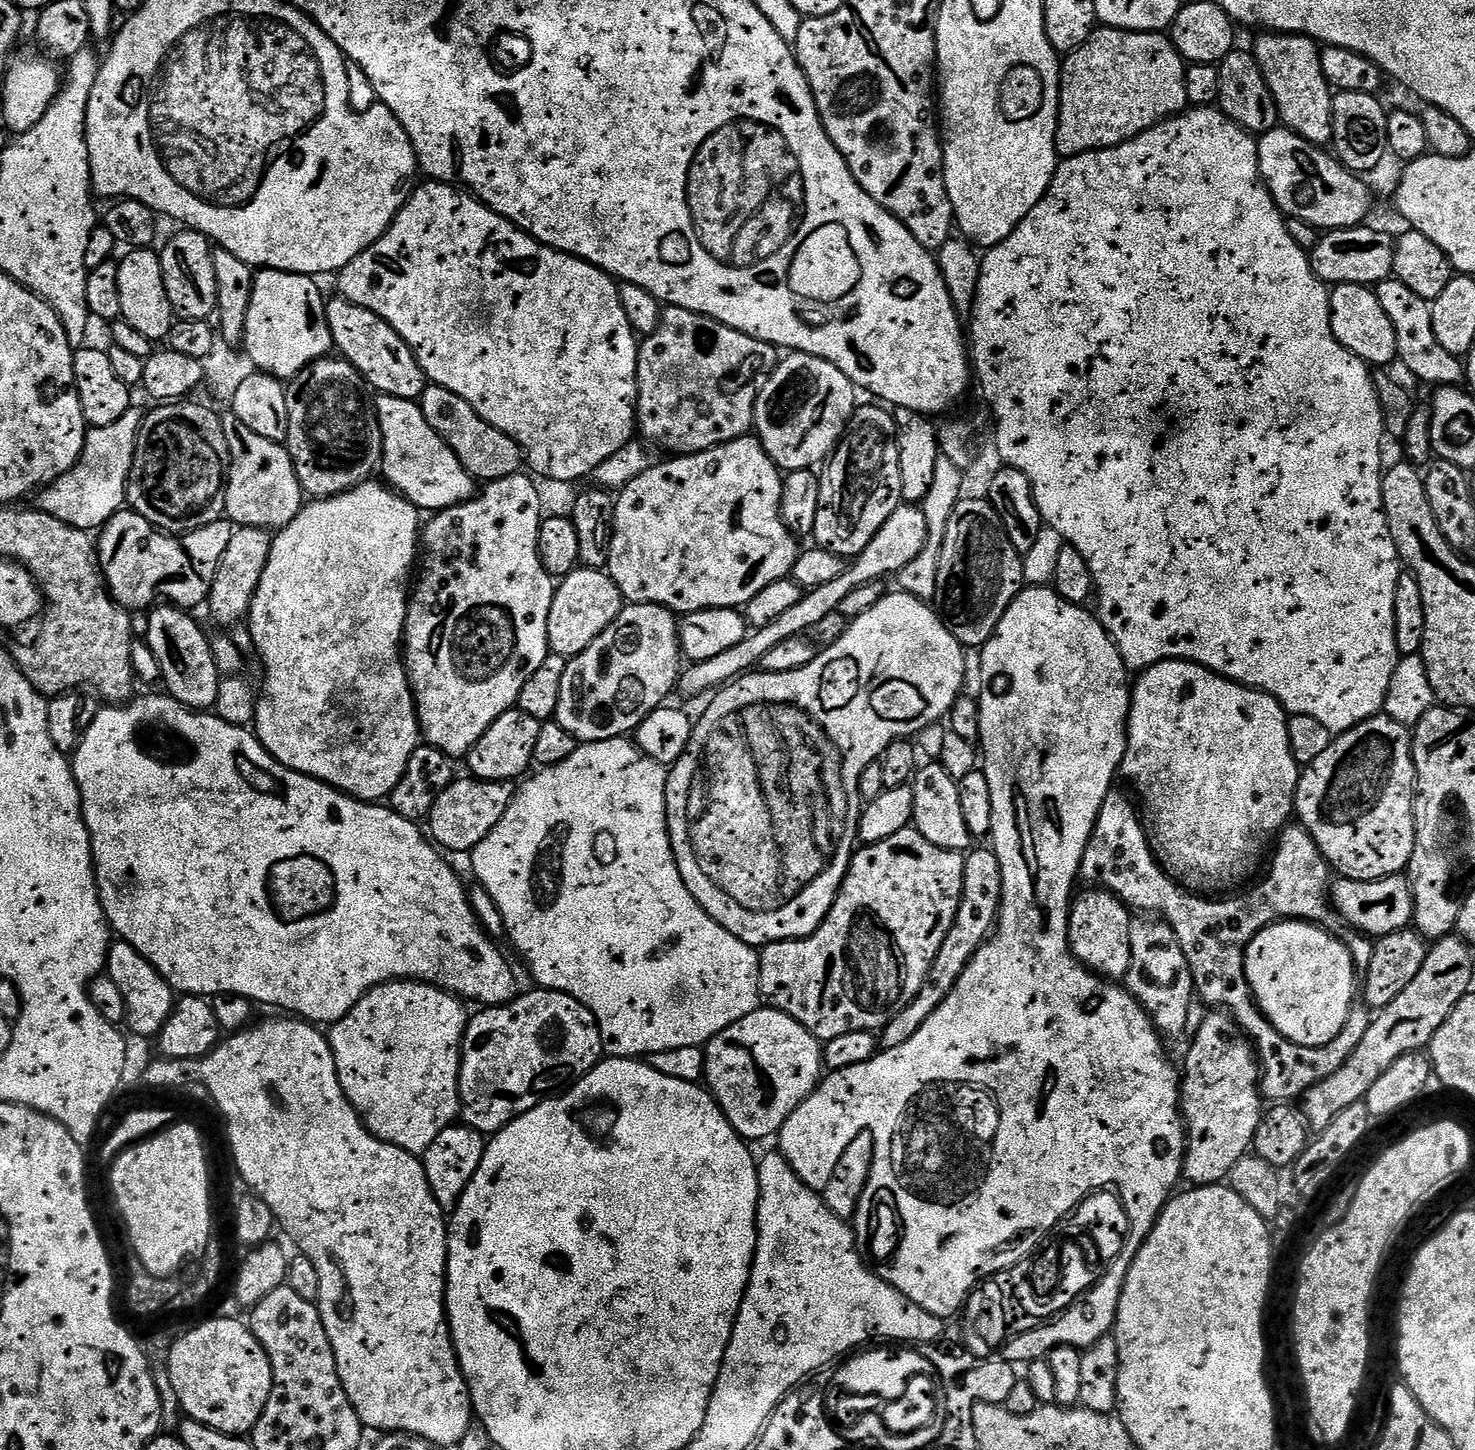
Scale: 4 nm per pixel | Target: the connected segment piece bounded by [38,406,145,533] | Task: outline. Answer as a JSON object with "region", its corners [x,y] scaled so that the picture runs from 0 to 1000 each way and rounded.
{"region":[[[87,281],[85,286],[83,286],[83,288],[77,291],[77,294],[59,296],[57,310],[52,321],[26,340],[28,342],[26,350],[28,353],[34,354],[53,366],[62,368],[70,364],[78,353],[85,350],[87,328],[91,319],[92,303],[95,299],[95,292],[98,288],[98,285],[94,284],[94,281]]]}

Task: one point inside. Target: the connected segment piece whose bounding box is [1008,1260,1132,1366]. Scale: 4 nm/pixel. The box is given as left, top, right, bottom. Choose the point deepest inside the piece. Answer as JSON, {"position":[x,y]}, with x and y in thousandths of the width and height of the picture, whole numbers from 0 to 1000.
{"position":[734,916]}

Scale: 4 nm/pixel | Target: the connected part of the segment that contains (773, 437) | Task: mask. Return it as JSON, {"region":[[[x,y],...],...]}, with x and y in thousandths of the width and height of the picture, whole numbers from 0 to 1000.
{"region":[[[537,243],[532,246],[534,246],[532,248],[531,246],[523,259],[515,266],[511,298],[527,323],[534,326],[540,326],[544,323],[553,323],[561,318],[567,307],[569,306],[572,296],[580,285],[582,268],[576,261],[574,261],[574,258],[571,258],[571,255],[568,255],[568,252],[557,247],[546,243]]]}

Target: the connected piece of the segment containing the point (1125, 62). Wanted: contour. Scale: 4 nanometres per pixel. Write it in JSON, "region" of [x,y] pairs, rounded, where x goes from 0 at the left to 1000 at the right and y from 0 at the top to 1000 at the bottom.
{"region":[[[744,19],[740,26],[737,28],[731,34],[723,37],[721,39],[719,48],[719,79],[717,81],[716,90],[716,106],[719,109],[730,108],[734,105],[744,105],[748,102],[755,102],[759,99],[763,99],[764,97],[767,97],[772,92],[780,90],[783,86],[792,82],[793,80],[799,80],[801,77],[806,74],[804,68],[804,57],[803,51],[804,49],[804,42],[800,38],[794,27],[791,24],[785,22],[761,22],[760,19]]]}

